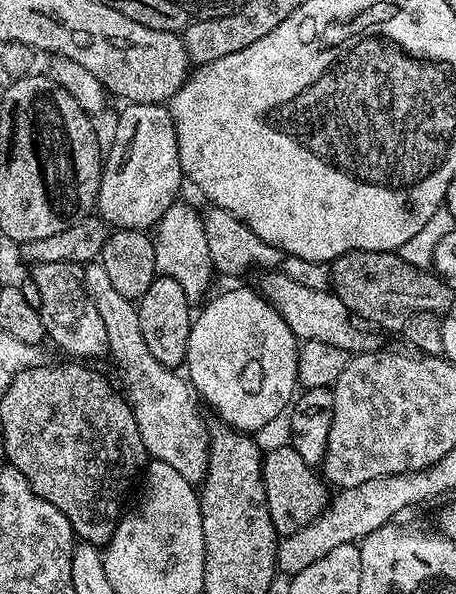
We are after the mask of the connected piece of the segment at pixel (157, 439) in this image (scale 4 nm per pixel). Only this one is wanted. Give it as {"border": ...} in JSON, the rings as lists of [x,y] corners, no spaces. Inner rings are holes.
{"border":[[[102,262],[82,265],[81,275],[83,287],[90,292],[93,306],[97,306],[97,314],[101,314],[101,322],[105,322],[107,352],[119,371],[122,395],[131,407],[133,418],[137,418],[137,430],[141,430],[141,442],[148,457],[173,466],[181,478],[198,485],[207,473],[211,440],[209,427],[195,405],[196,397],[190,383],[178,371],[166,368],[149,354],[149,346],[145,346],[145,338],[141,335],[138,307],[129,298],[121,298],[109,274],[105,274]]]}

